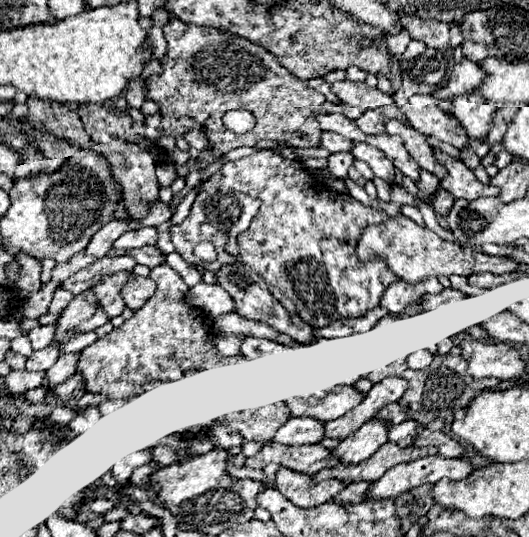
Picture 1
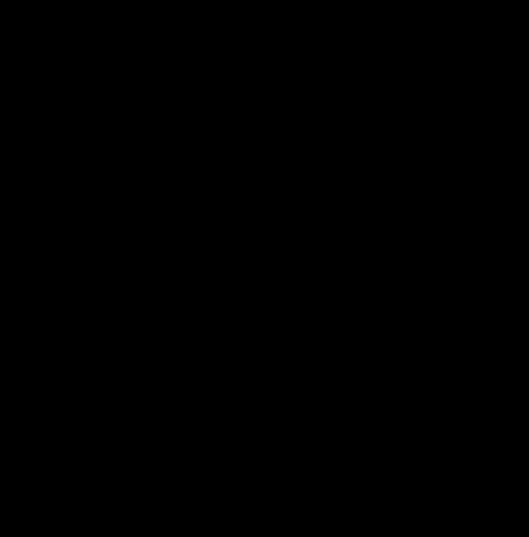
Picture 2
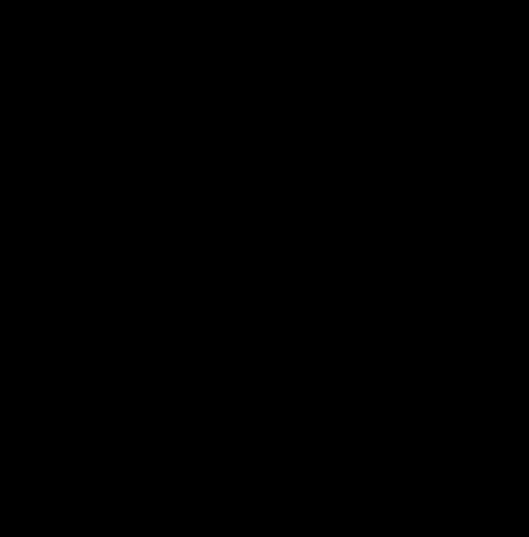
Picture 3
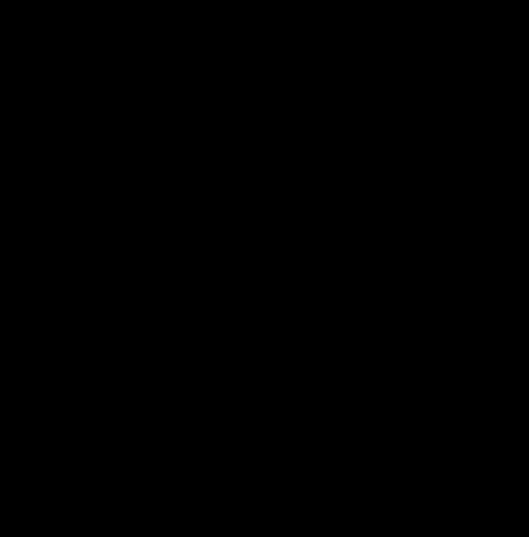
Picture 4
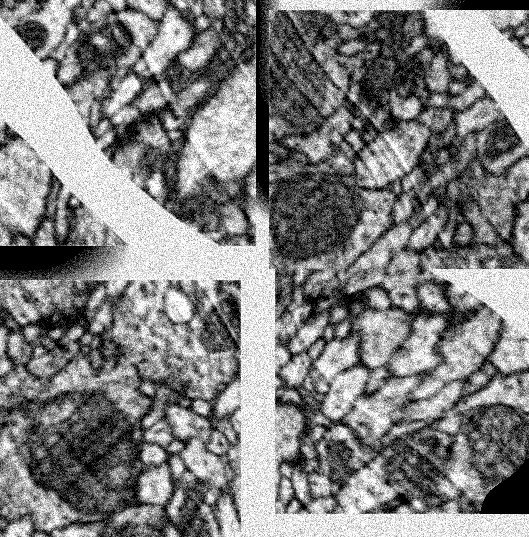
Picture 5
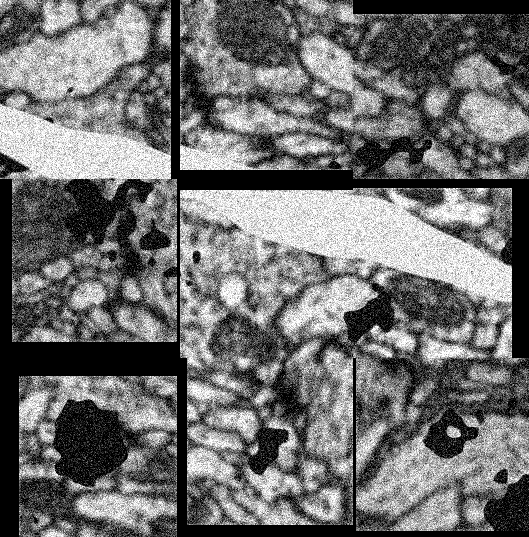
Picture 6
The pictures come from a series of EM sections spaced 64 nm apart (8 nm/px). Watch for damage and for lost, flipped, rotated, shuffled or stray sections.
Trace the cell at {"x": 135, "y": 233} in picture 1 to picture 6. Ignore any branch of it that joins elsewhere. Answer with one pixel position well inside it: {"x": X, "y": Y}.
{"x": 59, "y": 270}

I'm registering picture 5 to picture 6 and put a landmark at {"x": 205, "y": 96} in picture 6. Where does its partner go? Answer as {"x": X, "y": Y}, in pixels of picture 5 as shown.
{"x": 71, "y": 309}

